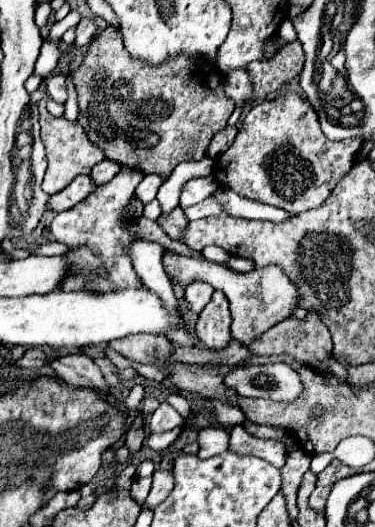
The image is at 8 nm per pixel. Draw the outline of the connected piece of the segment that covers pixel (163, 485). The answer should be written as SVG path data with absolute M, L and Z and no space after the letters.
M160 469L152 477L154 477L152 491L150 491L150 495L148 495L148 499L146 499L146 503L144 503L142 509L154 509L154 507L158 507L170 495L170 491L174 489L172 471L162 471Z

